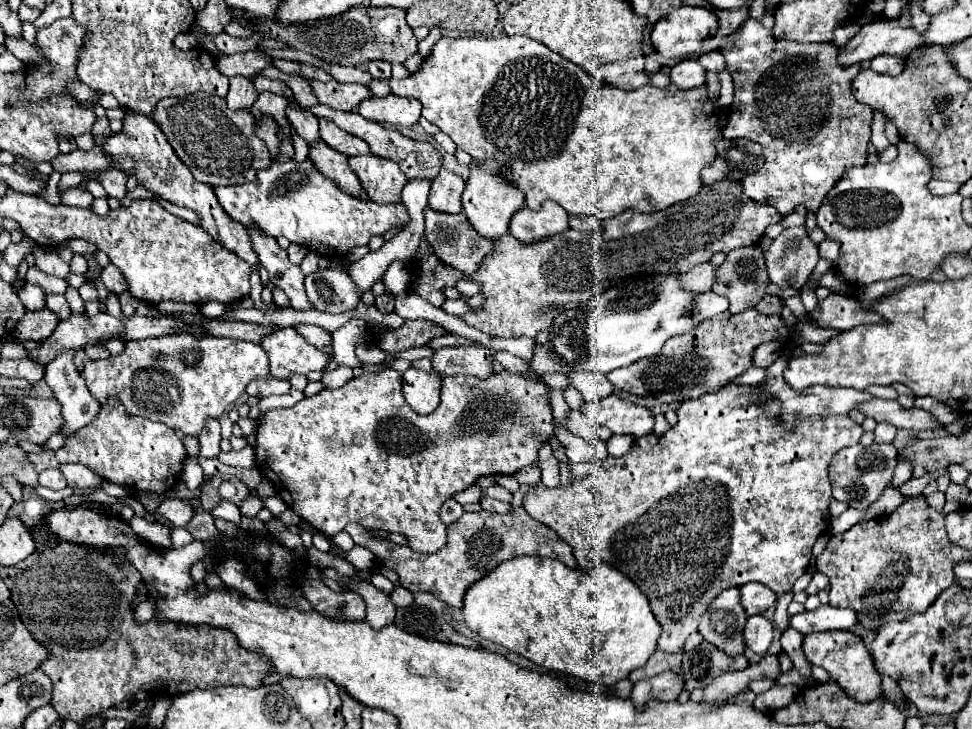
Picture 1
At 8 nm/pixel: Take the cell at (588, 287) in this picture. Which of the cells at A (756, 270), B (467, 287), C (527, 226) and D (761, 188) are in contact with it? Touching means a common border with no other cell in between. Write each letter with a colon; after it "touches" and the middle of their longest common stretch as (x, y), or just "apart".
A: touches (740, 247)
B: touches (478, 282)
C: touches (536, 241)
D: touches (756, 200)

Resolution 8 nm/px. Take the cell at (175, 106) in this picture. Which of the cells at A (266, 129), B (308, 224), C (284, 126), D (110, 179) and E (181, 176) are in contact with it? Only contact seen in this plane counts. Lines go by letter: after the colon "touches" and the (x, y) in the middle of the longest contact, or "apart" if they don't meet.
A: touches (262, 139)
B: touches (248, 181)
C: touches (252, 114)
D: apart
E: touches (177, 155)

